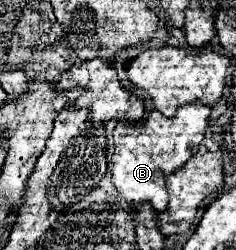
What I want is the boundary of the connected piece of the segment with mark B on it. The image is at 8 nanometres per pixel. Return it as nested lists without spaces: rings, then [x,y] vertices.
[[[187,104],[187,106],[181,106],[177,110],[177,116],[173,116],[173,118],[167,118],[161,112],[153,110],[135,128],[129,128],[121,134],[119,134],[119,130],[115,130],[111,180],[117,188],[117,192],[133,208],[147,202],[153,206],[155,212],[165,212],[167,200],[169,200],[167,188],[165,188],[165,174],[171,174],[177,168],[181,168],[199,148],[203,134],[207,130],[209,114],[211,114],[211,108],[205,104]]]

